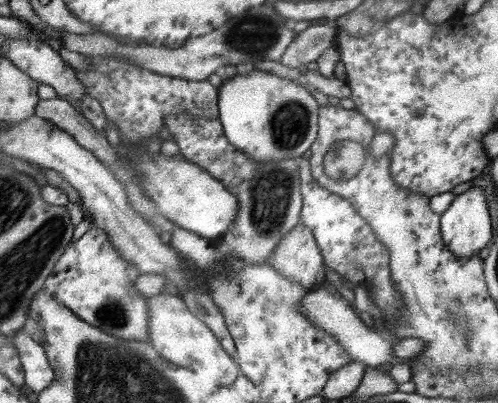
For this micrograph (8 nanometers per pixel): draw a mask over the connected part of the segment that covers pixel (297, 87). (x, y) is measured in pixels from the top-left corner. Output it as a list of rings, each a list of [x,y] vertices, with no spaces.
[[[255,70],[247,76],[235,76],[225,82],[217,82],[217,90],[218,118],[223,126],[225,138],[231,142],[235,150],[243,152],[245,156],[249,156],[255,162],[301,157],[317,138],[319,105],[302,79],[290,80],[267,71]]]

